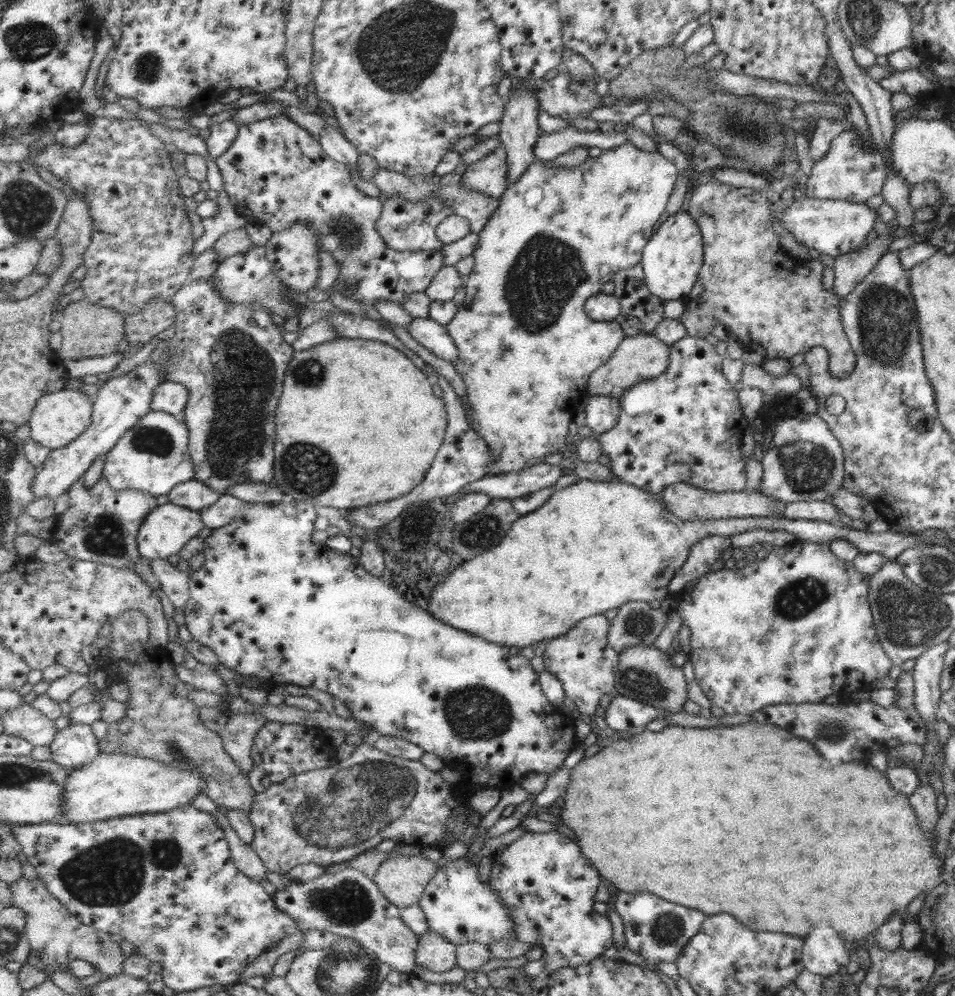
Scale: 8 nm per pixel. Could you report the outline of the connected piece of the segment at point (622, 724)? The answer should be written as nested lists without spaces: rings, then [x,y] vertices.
[[[615,694],[604,714],[604,720],[615,731],[627,735],[634,731],[644,730],[649,722],[668,713],[629,696]]]

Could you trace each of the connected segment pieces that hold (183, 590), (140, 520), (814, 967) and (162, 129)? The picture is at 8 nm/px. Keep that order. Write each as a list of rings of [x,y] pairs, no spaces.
[[[153,560],[153,572],[159,577],[162,592],[170,599],[174,608],[187,606],[190,595],[191,577],[188,572],[177,570],[169,560]]]
[[[105,477],[91,487],[86,486],[83,479],[79,480],[68,492],[71,506],[65,514],[56,517],[50,542],[59,546],[69,557],[114,565],[119,569],[129,569],[139,561],[138,534],[147,516],[158,508],[161,502],[159,498],[141,490],[117,491],[107,483]]]
[[[815,928],[802,939],[801,963],[805,971],[829,977],[841,973],[849,963],[843,940],[831,928]]]
[[[163,122],[161,123],[151,123],[150,131],[155,132],[155,137],[163,140],[165,144],[172,144],[176,147],[177,151],[182,151],[182,153],[197,153],[203,155],[205,158],[209,156],[209,147],[207,147],[207,140],[199,138],[189,134],[183,129],[172,129],[168,127]]]

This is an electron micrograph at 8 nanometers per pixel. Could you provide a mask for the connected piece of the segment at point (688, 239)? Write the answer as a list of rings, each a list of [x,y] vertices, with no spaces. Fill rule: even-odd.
[[[685,209],[669,216],[647,243],[641,263],[645,281],[655,296],[667,301],[689,296],[703,266],[702,227],[696,218]]]

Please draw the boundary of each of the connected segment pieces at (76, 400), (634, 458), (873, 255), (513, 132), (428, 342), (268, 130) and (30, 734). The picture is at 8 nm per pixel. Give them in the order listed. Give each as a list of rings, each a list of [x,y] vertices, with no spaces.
[[[65,388],[62,391],[42,396],[34,408],[29,426],[33,440],[47,448],[58,449],[66,447],[78,439],[94,420],[94,398],[87,396],[81,390]]]
[[[687,335],[685,338],[679,339],[675,344],[670,345],[670,367],[655,379],[645,379],[642,383],[634,384],[629,391],[624,392],[618,399],[622,403],[622,414],[618,424],[610,431],[597,435],[604,454],[610,459],[608,466],[611,472],[616,474],[617,478],[657,494],[662,494],[665,488],[679,482],[689,483],[702,490],[715,493],[739,492],[744,490],[746,487],[744,473],[745,462],[741,455],[741,436],[743,431],[748,427],[748,421],[743,416],[741,407],[737,404],[737,392],[731,388],[731,384],[721,374],[721,356],[715,354],[713,346],[707,344],[703,337]]]
[[[879,220],[874,224],[877,237],[866,247],[853,250],[849,253],[839,254],[834,257],[832,291],[842,299],[851,289],[855,287],[864,276],[871,270],[871,267],[878,262],[880,256],[893,241],[889,239],[891,232],[887,224]]]
[[[519,89],[510,93],[506,102],[506,112],[501,118],[501,129],[497,136],[508,153],[510,184],[516,183],[526,173],[530,164],[538,162],[535,156],[535,146],[537,146],[539,136],[541,136],[541,129],[539,128],[539,109],[541,108],[537,95],[527,89]]]
[[[414,318],[407,330],[412,338],[435,356],[455,364],[459,360],[459,347],[454,337],[439,321],[429,318]]]
[[[286,114],[279,116],[272,116],[265,120],[257,120],[253,122],[243,122],[240,124],[239,135],[231,148],[225,155],[218,156],[214,159],[220,168],[221,174],[224,178],[224,187],[233,203],[233,206],[239,210],[243,216],[246,216],[248,220],[254,225],[265,225],[271,230],[271,232],[282,231],[283,229],[289,228],[293,222],[297,220],[306,220],[313,222],[313,228],[316,232],[318,238],[318,245],[320,248],[329,251],[333,258],[336,260],[340,270],[340,274],[344,276],[343,282],[345,282],[345,289],[343,296],[348,298],[351,296],[354,300],[361,300],[361,302],[367,302],[367,304],[375,304],[379,300],[390,300],[395,302],[401,302],[403,299],[406,299],[407,295],[411,295],[414,292],[423,292],[430,288],[431,284],[434,283],[435,275],[444,267],[445,260],[444,254],[441,249],[437,251],[417,251],[417,252],[401,252],[391,248],[386,240],[382,237],[382,233],[378,231],[378,220],[382,216],[383,212],[383,198],[382,197],[371,197],[367,196],[358,190],[356,183],[351,181],[351,172],[349,167],[342,162],[336,161],[334,158],[331,158],[327,155],[323,146],[319,143],[318,138],[314,136],[308,129],[303,128],[298,121],[291,120]]]
[[[24,703],[3,712],[5,733],[31,741],[34,746],[50,746],[59,730],[53,720],[37,710],[32,704]]]

